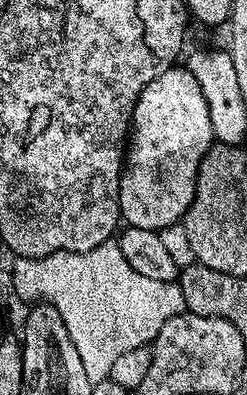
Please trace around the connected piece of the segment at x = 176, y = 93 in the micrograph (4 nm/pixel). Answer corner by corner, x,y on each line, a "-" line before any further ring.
187,67
166,69
145,91
141,91
131,116
129,144
125,149
125,164
119,178
119,216
130,228
160,231
182,222
187,208
193,203
201,159
215,141
210,122
209,103
202,94
195,75

